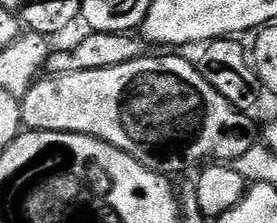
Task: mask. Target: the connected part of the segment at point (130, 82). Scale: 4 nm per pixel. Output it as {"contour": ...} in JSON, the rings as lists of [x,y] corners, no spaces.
{"contour":[[[145,55],[134,59],[130,63],[122,63],[105,69],[60,71],[57,77],[45,77],[44,75],[33,81],[32,86],[26,91],[24,97],[19,98],[19,100],[21,119],[25,130],[33,133],[77,133],[78,135],[96,137],[100,141],[105,141],[122,151],[126,151],[126,155],[138,159],[138,163],[150,167],[150,171],[165,175],[182,172],[184,165],[197,164],[196,166],[199,166],[201,163],[234,163],[238,155],[242,155],[245,151],[250,151],[250,147],[257,144],[258,141],[258,125],[256,129],[255,123],[248,118],[251,116],[245,110],[236,109],[229,101],[222,99],[222,95],[218,95],[218,91],[214,91],[214,87],[210,87],[210,83],[206,83],[206,79],[202,79],[202,75],[197,71],[195,64],[191,60],[187,61],[184,57],[151,57],[151,55]]]}

